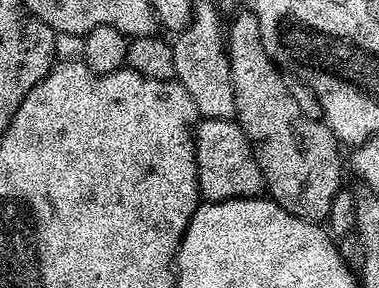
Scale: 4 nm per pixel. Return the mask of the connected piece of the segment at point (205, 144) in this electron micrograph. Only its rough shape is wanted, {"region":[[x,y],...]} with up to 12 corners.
{"region":[[234,120],[195,127],[204,202],[258,197],[261,167]]}

